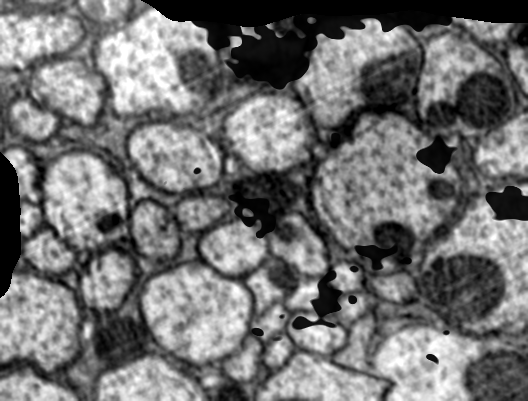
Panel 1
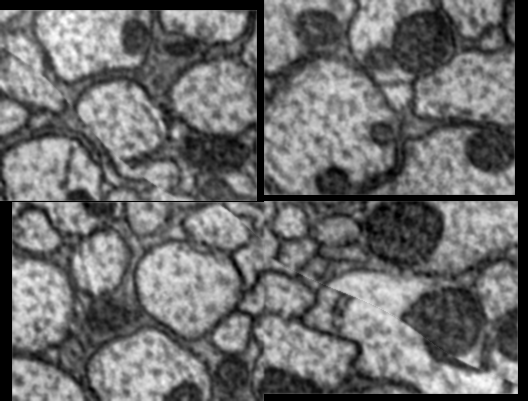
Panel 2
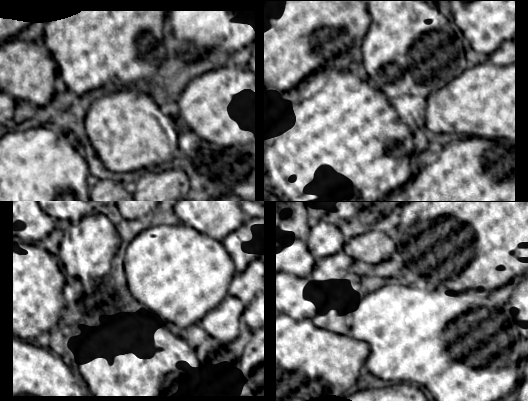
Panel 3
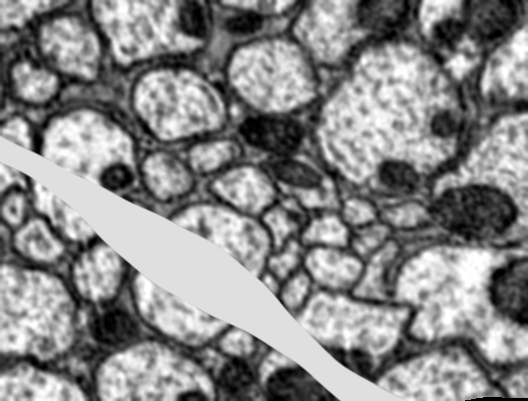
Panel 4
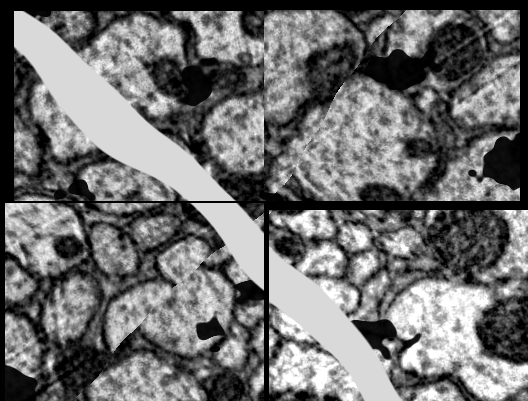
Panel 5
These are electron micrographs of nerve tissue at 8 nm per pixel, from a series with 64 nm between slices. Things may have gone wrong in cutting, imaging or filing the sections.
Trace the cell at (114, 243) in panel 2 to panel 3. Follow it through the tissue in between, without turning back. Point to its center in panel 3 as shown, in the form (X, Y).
(88, 251)

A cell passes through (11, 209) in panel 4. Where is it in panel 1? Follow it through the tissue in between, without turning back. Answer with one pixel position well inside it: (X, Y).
(28, 219)

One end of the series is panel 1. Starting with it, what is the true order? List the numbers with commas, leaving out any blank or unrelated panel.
1, 5, 4, 3, 2

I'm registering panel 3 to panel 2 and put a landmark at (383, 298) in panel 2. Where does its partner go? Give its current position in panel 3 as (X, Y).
(417, 314)

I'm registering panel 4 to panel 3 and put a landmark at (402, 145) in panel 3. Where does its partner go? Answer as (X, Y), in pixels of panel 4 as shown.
(451, 121)

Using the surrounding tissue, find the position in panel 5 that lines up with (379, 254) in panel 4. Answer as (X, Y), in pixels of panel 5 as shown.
(372, 284)

